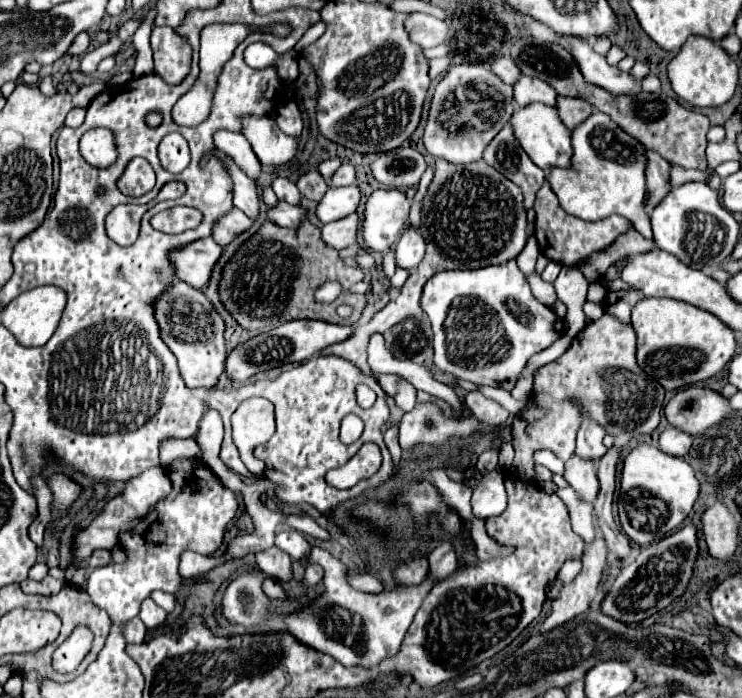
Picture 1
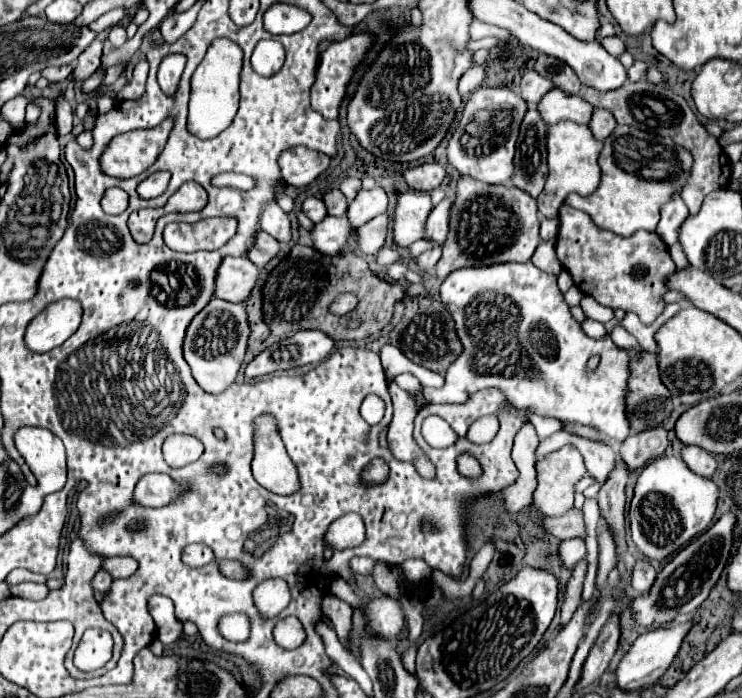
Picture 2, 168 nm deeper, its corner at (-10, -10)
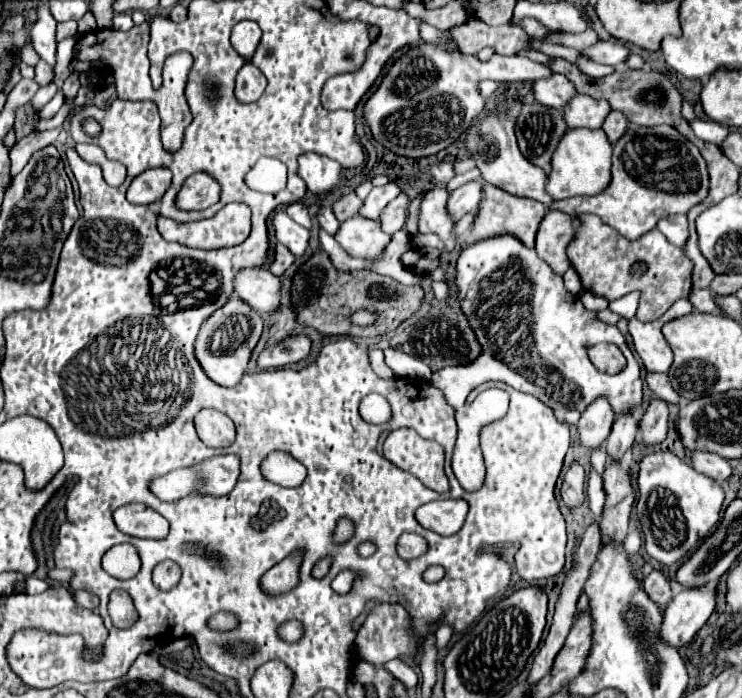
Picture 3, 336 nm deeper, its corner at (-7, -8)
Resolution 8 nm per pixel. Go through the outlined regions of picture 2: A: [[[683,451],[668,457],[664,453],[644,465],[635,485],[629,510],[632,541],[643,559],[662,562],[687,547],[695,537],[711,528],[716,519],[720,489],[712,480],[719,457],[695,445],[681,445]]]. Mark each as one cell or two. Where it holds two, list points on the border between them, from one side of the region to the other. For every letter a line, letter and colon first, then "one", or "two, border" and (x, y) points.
A: two, border (678, 453), (679, 457), (694, 472), (711, 478)

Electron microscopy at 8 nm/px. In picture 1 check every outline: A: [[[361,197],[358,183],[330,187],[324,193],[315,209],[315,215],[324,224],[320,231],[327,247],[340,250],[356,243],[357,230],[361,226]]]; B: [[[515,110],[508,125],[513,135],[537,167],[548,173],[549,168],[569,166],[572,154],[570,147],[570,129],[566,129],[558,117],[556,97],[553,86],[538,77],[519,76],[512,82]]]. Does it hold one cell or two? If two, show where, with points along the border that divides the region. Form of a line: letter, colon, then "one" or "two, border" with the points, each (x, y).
A: two, border (358, 211), (356, 210), (342, 218), (324, 224)
B: two, border (553, 106), (535, 101), (517, 108)

